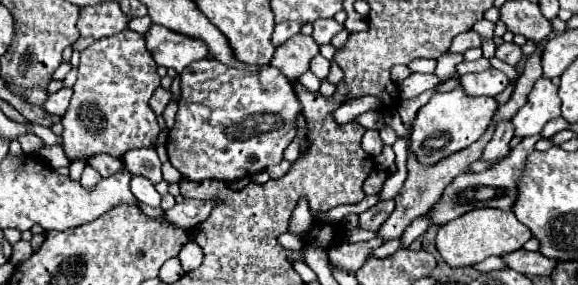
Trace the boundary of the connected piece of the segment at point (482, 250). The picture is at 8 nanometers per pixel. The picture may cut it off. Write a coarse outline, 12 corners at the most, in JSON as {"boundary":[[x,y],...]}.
{"boundary":[[471,210],[437,230],[449,266],[475,266],[531,238],[513,212]]}

